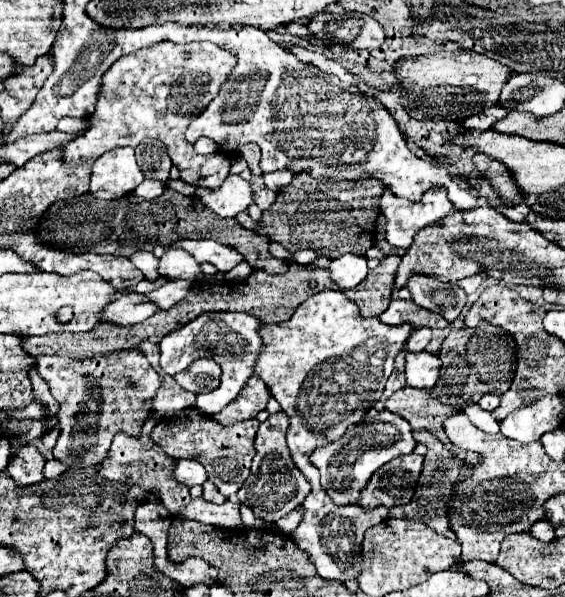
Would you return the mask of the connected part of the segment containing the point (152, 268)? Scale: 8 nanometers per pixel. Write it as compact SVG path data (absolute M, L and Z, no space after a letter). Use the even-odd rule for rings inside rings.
M138 251L130 257L130 261L144 273L146 279L156 279L158 277L158 257L154 257L152 253L144 253L144 251Z

